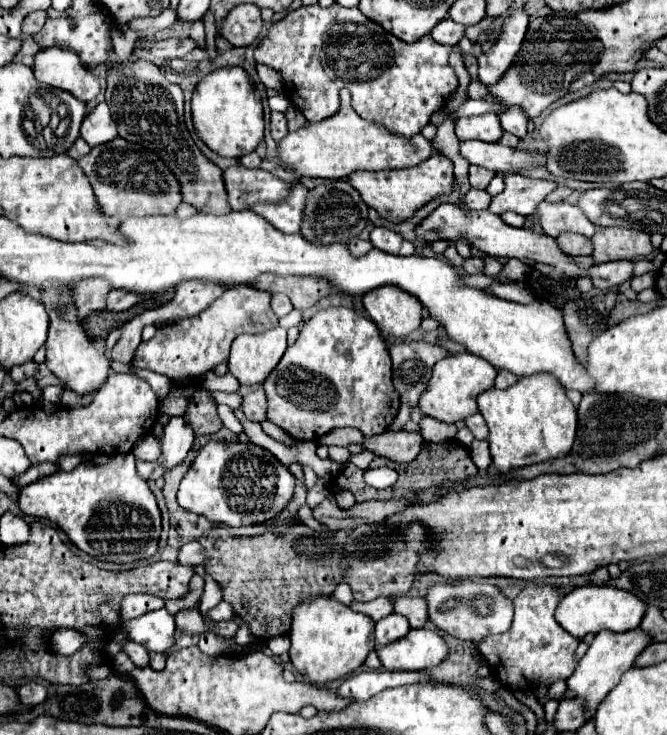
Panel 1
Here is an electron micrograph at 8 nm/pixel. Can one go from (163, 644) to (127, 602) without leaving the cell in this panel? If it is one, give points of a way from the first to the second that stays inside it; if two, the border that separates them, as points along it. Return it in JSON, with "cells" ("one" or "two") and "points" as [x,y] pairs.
{"cells":"two","points":[[120,617],[138,617],[143,613],[148,613],[151,611],[156,611],[157,609],[164,608]]}

